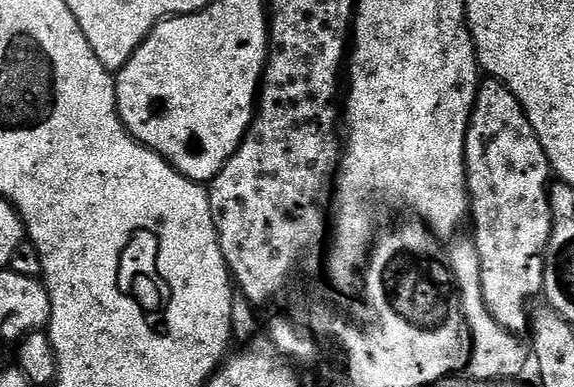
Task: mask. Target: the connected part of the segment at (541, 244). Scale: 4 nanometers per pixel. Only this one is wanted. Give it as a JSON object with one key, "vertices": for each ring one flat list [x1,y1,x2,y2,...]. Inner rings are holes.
{"vertices":[[490,76,484,77,479,83,479,91,475,97,475,107,471,109,471,122,467,126,465,156,467,157,467,191,471,194,469,218,472,223,475,221,473,239,477,251,480,252,481,286,483,288,484,302,486,302,488,310,493,312,493,316,502,326,506,327,512,334,523,336,529,330,529,311,532,309,531,301,543,294,543,277,545,276,543,260,547,241,551,235,551,196,549,187,553,182,553,171,551,169,551,161,545,156,545,148,541,148,541,140,537,140,537,132,533,132,533,124,529,124,529,116,525,116,525,108,521,108,517,96,513,96,513,92,505,83,499,82]]}

